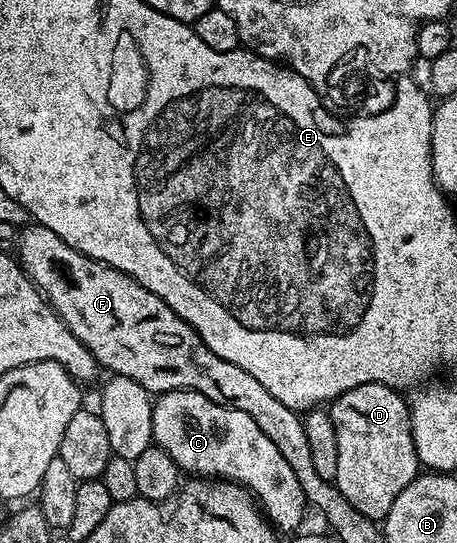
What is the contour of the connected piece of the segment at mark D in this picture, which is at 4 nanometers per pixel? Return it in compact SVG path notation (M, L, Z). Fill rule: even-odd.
M361 384L341 392L329 405L336 430L336 478L340 494L370 520L385 521L396 494L420 474L410 425L410 406L399 389L383 384Z

